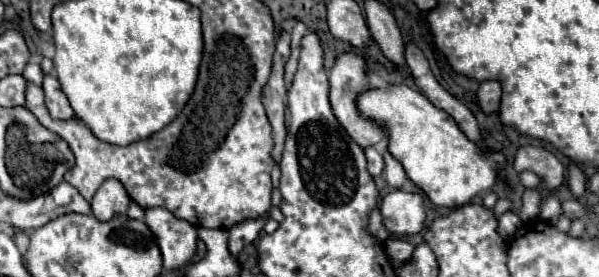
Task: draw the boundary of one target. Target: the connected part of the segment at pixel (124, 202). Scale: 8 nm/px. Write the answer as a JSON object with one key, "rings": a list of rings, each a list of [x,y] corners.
{"rings":[[[105,180],[91,200],[91,210],[97,220],[111,220],[115,214],[125,214],[131,198],[119,180]]]}

